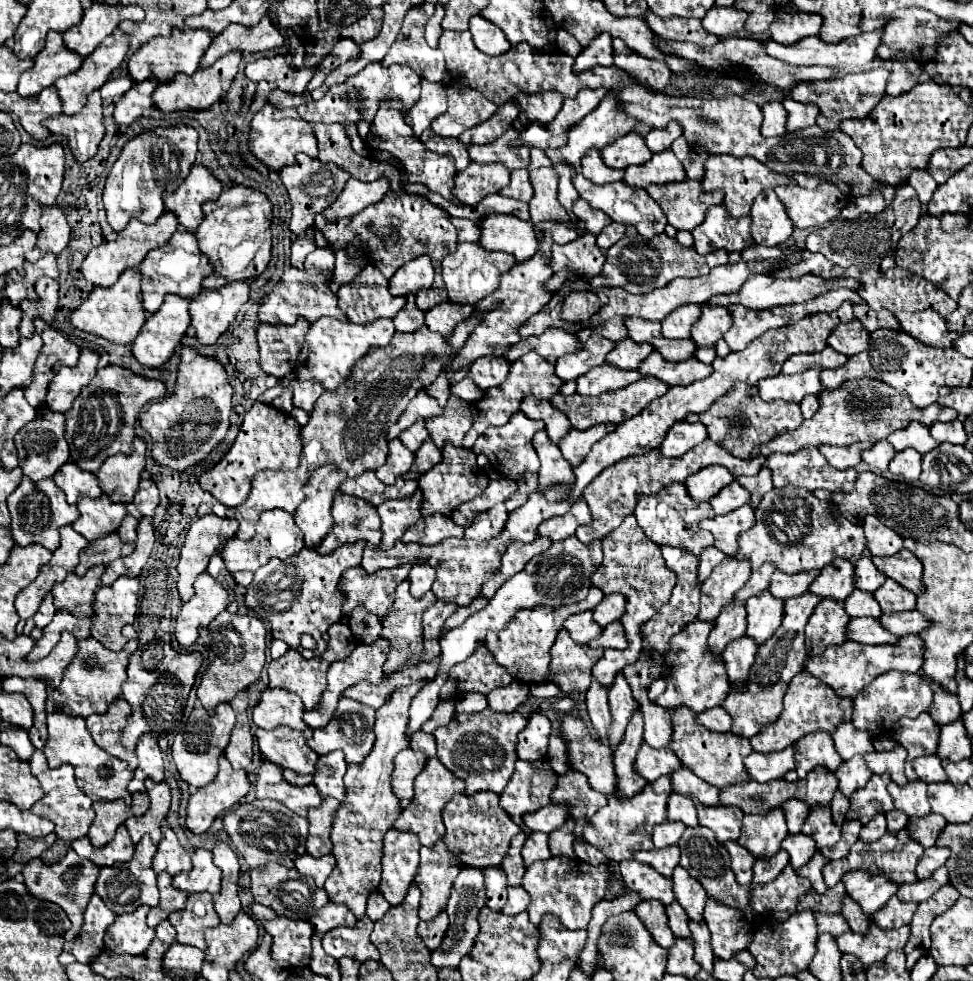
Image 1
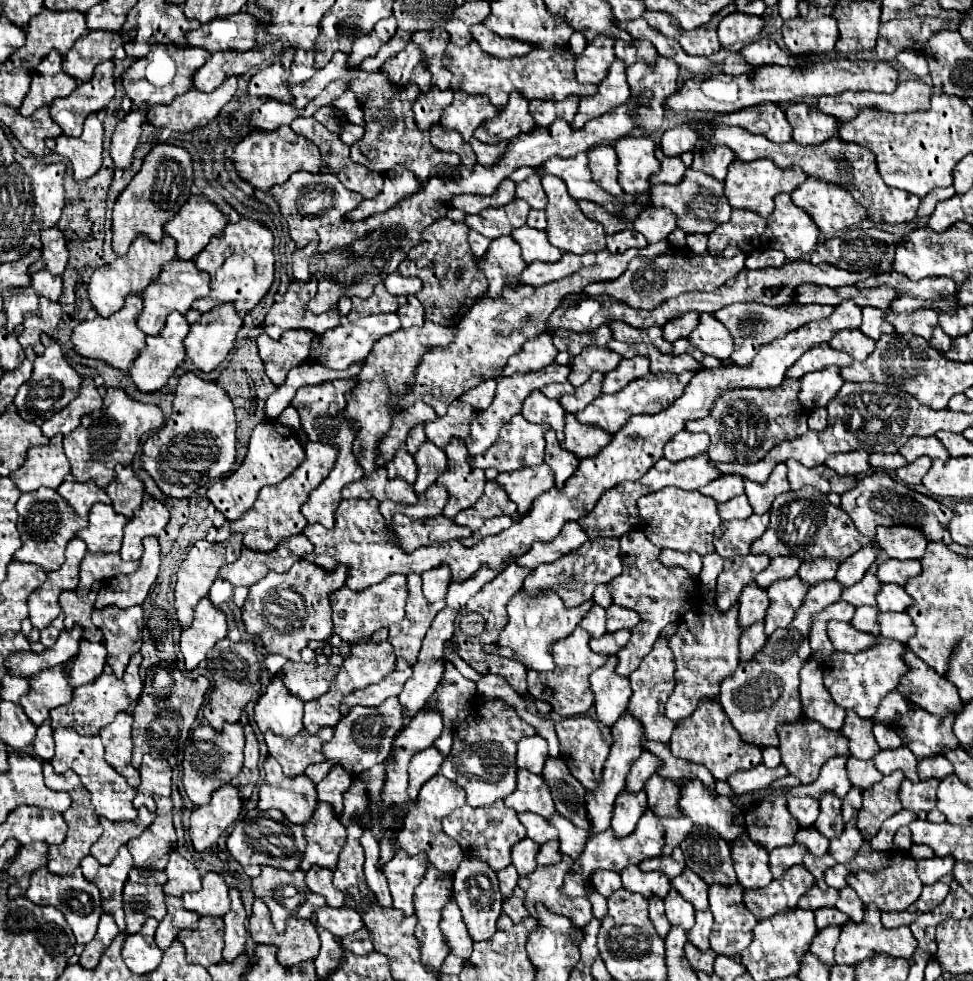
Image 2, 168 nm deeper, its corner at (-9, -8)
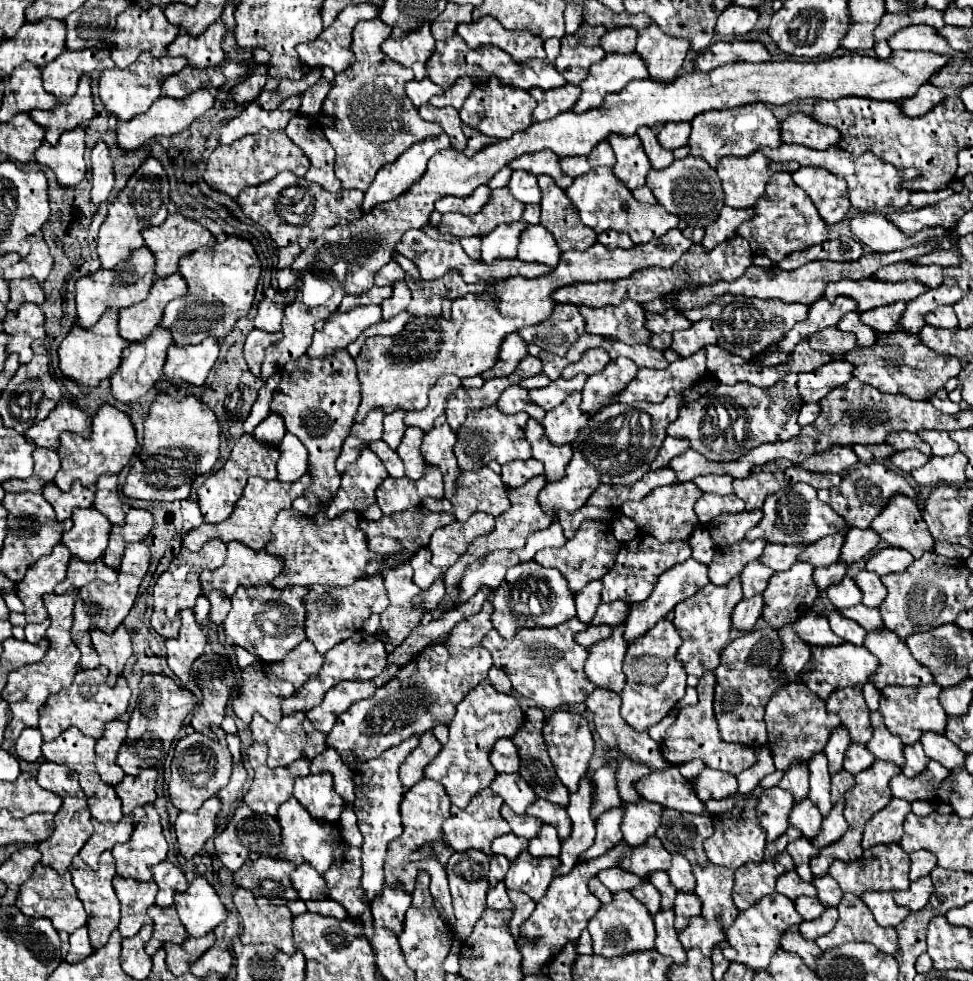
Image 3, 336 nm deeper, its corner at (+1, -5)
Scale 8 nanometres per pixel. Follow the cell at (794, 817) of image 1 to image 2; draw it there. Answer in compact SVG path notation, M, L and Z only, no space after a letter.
M790 797L788 799L788 811L794 815L798 825L802 829L812 827L818 819L818 799L810 797Z

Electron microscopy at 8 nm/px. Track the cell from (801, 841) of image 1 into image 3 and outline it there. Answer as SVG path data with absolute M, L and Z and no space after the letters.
M800 800L800 804L794 804L792 806L792 812L790 812L790 824L794 824L796 828L802 830L802 834L812 840L818 830L820 830L820 822L822 822L822 816L820 816L820 810L808 800Z

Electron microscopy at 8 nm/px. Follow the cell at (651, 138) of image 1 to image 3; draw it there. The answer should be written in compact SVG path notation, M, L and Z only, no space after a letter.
M672 122L662 126L662 130L658 132L658 142L666 150L676 150L688 144L688 136L690 136L690 122Z

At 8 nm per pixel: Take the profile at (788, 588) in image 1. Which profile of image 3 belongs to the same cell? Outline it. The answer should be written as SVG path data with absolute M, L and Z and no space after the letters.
M844 528L844 532L836 532L836 536L826 536L824 540L818 540L816 544L810 544L808 548L802 550L798 560L808 562L814 568L834 564L840 558L840 548L842 548L844 538L846 538L844 534L846 534L846 528Z

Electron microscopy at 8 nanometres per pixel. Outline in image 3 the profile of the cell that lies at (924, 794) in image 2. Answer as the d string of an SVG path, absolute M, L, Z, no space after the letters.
M928 762L924 772L920 776L908 778L902 772L890 780L890 790L894 798L902 798L908 802L914 800L936 800L936 792L940 788L940 782L948 778L948 768L936 762Z

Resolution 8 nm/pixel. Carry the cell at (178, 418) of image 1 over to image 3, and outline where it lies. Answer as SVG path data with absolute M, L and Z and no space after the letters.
M164 392L156 396L150 406L148 418L144 420L144 446L138 464L130 468L124 496L140 500L174 502L186 500L192 488L192 478L206 474L218 460L220 454L220 426L212 410L208 410L198 398L172 398Z

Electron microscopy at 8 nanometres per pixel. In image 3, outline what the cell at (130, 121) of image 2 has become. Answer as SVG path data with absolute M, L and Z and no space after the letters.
M96 142L92 150L92 194L90 200L94 206L106 200L114 186L114 166L110 158L110 148L104 142Z

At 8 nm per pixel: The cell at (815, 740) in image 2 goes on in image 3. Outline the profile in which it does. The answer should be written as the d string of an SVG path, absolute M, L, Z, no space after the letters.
M798 680L784 684L784 688L780 688L780 692L770 698L764 722L768 726L768 744L774 752L776 770L786 770L792 760L808 762L812 754L824 750L830 732L840 726L840 718L834 712L826 710L824 700L820 700Z

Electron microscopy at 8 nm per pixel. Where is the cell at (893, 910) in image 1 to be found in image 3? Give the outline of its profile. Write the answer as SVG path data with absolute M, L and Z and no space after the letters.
M866 892L862 902L870 908L880 926L896 926L910 914L908 908L902 908L894 902L890 892Z

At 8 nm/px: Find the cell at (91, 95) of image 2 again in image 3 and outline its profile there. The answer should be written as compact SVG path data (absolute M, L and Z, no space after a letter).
M82 76L78 84L78 92L68 104L56 104L52 110L32 110L30 118L46 130L44 140L48 144L56 144L62 132L74 130L80 124L92 120L94 102L92 102L90 76Z

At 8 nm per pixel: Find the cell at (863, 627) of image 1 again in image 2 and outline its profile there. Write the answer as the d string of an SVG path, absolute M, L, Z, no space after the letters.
M838 621L828 623L828 637L838 651L846 653L866 651L866 647L874 647L874 643L878 641L878 635L864 635L864 631L858 631L850 623Z

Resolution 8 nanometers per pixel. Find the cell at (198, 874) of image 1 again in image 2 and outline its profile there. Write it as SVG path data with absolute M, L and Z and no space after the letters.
M206 873L202 877L202 889L196 893L182 895L184 907L196 911L198 915L218 915L224 917L230 911L228 885L220 873Z

